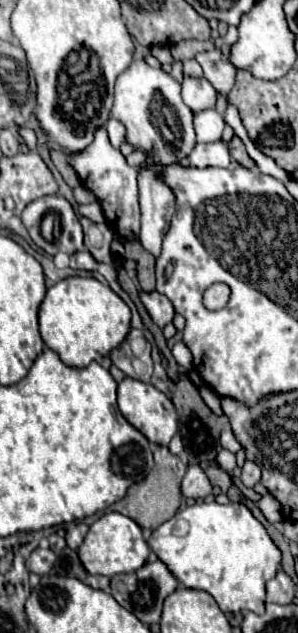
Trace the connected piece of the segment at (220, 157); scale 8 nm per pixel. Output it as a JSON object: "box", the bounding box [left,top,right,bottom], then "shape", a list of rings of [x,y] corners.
{"box":[189,141,231,167],"shape":[[[223,141],[199,143],[189,155],[191,167],[229,167],[231,155]]]}

